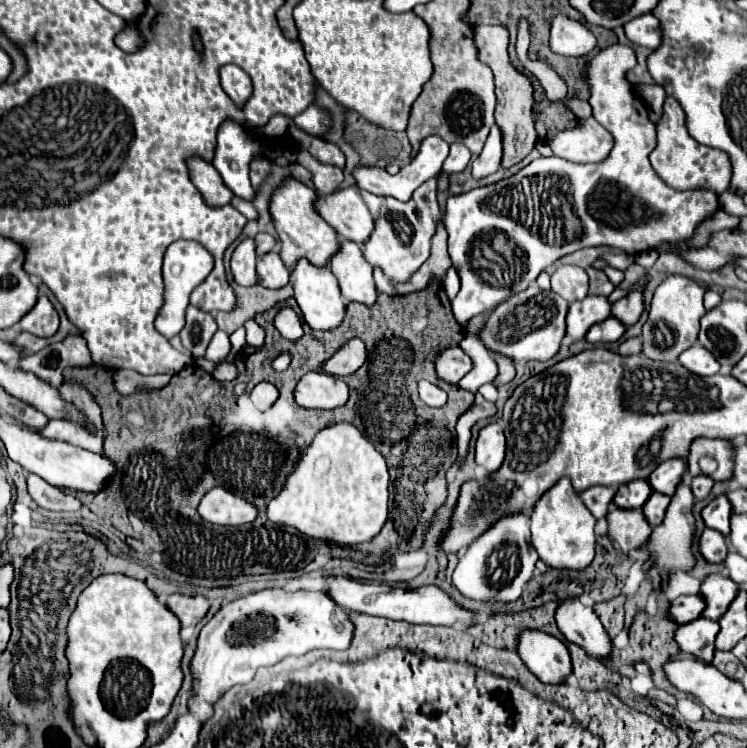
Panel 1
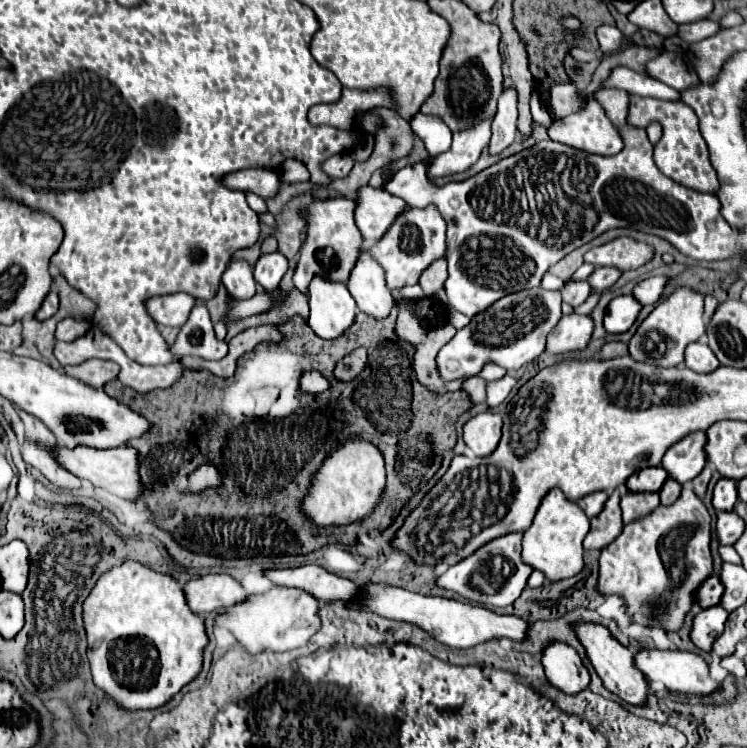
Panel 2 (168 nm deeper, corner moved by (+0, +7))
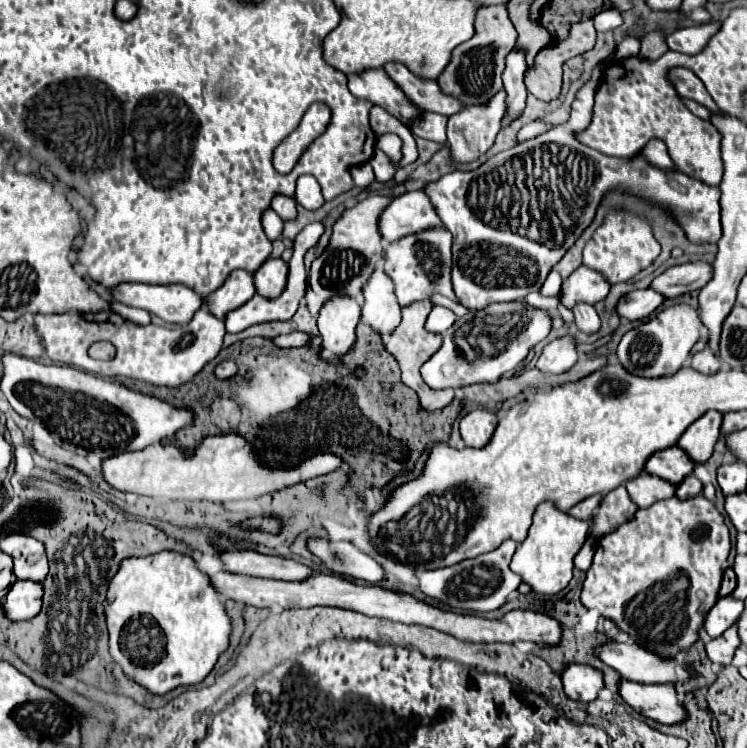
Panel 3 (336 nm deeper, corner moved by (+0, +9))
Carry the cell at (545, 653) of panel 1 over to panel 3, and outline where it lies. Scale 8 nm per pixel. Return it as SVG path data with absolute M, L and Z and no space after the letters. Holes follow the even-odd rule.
M568 665L562 675L564 691L570 699L590 703L598 697L598 691L604 687L602 673L588 665Z

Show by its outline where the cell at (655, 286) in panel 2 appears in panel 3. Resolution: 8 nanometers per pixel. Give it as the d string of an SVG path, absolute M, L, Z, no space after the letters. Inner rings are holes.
M694 261L670 267L662 275L658 275L652 283L652 289L662 293L664 297L680 297L690 291L702 289L712 277L712 263Z

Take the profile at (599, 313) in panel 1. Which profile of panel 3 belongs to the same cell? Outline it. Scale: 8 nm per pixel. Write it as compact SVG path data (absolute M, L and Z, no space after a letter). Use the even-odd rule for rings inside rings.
M562 337L558 341L552 341L544 347L540 359L536 361L536 369L542 373L564 373L578 361L578 353L574 349L574 339Z

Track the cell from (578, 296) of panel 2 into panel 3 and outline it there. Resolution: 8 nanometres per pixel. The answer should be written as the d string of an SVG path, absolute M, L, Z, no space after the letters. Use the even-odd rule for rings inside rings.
M580 303L572 311L574 311L574 321L576 321L576 325L578 325L578 329L582 333L588 333L588 335L598 333L598 329L600 329L600 317L598 317L598 313L596 313L596 309L592 305Z

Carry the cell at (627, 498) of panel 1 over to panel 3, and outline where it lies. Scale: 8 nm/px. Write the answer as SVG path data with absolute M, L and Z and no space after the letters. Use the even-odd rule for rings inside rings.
M678 445L654 453L646 463L646 471L650 475L668 479L674 485L678 485L678 481L688 477L694 467L696 463Z

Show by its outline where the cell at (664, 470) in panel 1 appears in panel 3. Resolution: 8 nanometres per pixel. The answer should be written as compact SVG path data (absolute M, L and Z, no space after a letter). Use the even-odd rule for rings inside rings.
M718 411L704 413L698 421L694 421L686 429L686 433L682 433L682 437L678 439L678 445L690 455L692 461L704 463L712 455L714 445L720 437L722 417L724 415Z

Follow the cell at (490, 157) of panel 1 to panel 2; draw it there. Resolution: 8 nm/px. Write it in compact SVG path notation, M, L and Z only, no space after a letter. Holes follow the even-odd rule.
M510 89L510 91L504 91L500 95L498 111L492 119L492 139L488 143L488 147L492 147L492 155L502 153L518 137L516 119L518 119L516 93Z

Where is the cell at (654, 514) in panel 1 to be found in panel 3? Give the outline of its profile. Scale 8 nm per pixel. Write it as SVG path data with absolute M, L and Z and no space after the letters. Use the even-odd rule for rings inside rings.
M688 475L686 481L682 481L676 489L676 497L680 497L680 499L690 499L700 493L702 493L702 481L696 479L694 475Z

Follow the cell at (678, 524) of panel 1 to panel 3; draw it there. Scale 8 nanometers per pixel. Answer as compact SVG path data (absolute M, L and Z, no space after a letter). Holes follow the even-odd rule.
M704 495L686 501L678 497L656 501L646 509L638 509L632 521L626 521L598 539L594 561L586 571L580 601L586 609L596 607L604 619L614 621L646 651L658 653L658 657L662 655L664 659L674 659L680 651L686 651L698 641L704 617L718 601L718 589L730 549L730 529L726 527L722 513Z

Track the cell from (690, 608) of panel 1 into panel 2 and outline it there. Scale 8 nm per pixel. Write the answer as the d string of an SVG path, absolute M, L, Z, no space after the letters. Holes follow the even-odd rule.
M708 577L704 583L700 583L700 587L696 589L694 593L694 599L696 599L696 605L706 609L706 607L714 607L720 603L720 597L724 593L724 587L720 583L718 577Z

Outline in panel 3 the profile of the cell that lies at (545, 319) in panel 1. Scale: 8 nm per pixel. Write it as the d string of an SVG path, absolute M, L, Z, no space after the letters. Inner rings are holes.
M518 301L494 303L486 309L466 313L442 333L442 347L420 367L420 375L430 389L458 389L474 383L496 383L528 357L530 347L546 339L550 325L552 319L546 311Z

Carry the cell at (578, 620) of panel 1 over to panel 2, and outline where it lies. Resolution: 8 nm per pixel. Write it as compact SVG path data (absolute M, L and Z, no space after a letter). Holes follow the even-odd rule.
M580 621L580 623L574 623L572 627L574 627L576 637L580 639L580 643L586 649L586 655L588 655L592 667L596 669L596 673L602 679L602 683L606 685L606 689L612 691L612 693L616 693L626 703L638 703L638 705L644 703L646 701L646 695L648 695L648 685L642 679L640 671L634 667L634 653L628 647L620 645L614 639L614 635L608 631L608 627L604 627L604 625Z

